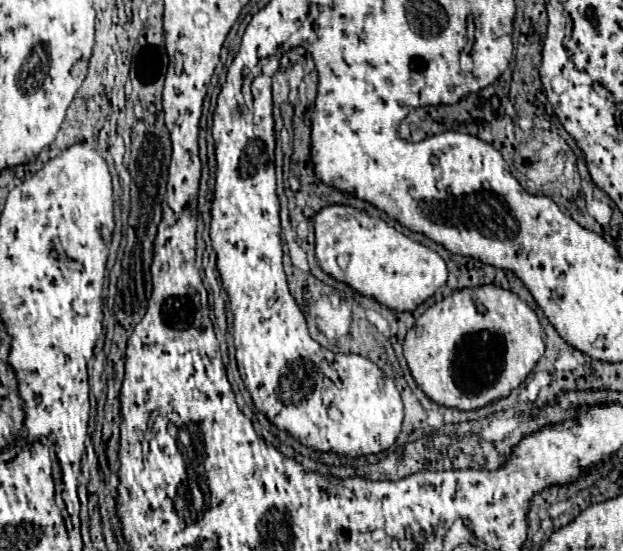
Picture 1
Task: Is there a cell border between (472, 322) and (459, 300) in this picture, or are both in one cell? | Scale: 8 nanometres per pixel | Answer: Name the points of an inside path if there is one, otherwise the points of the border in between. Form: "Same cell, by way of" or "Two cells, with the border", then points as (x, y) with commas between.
Same cell, by way of (464, 313)

